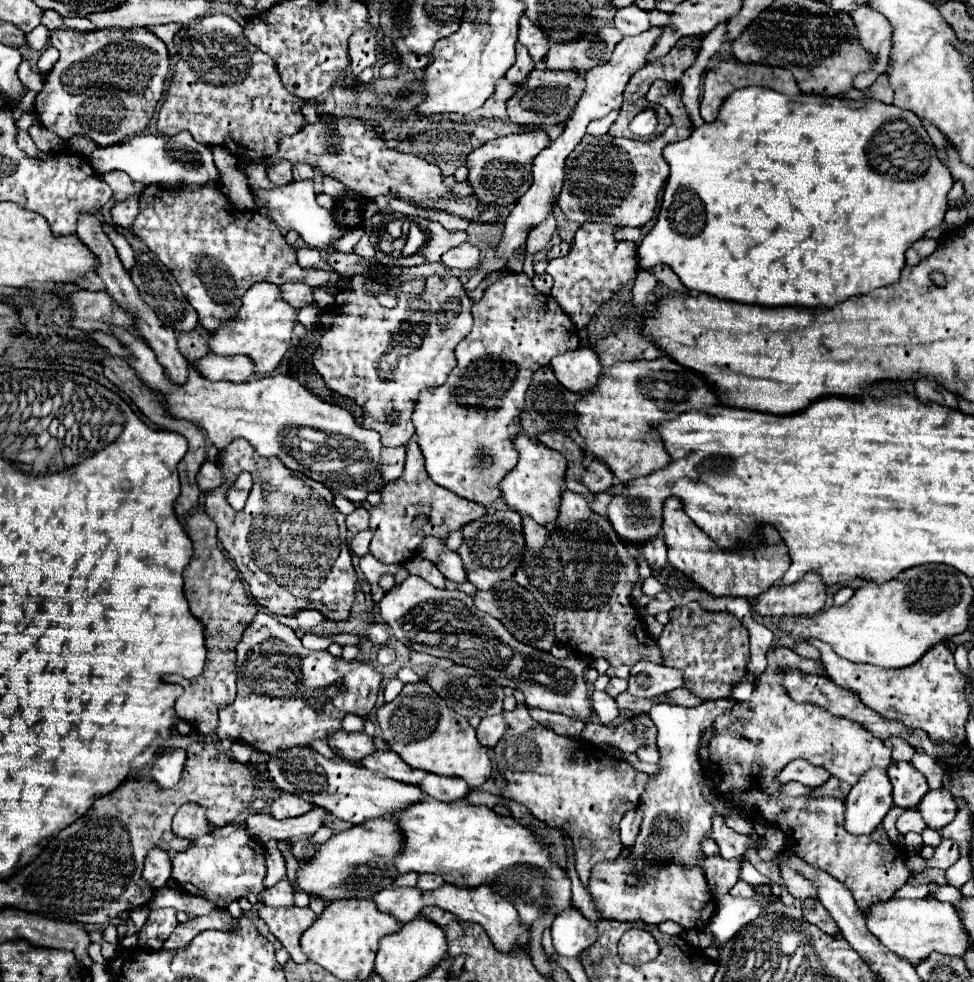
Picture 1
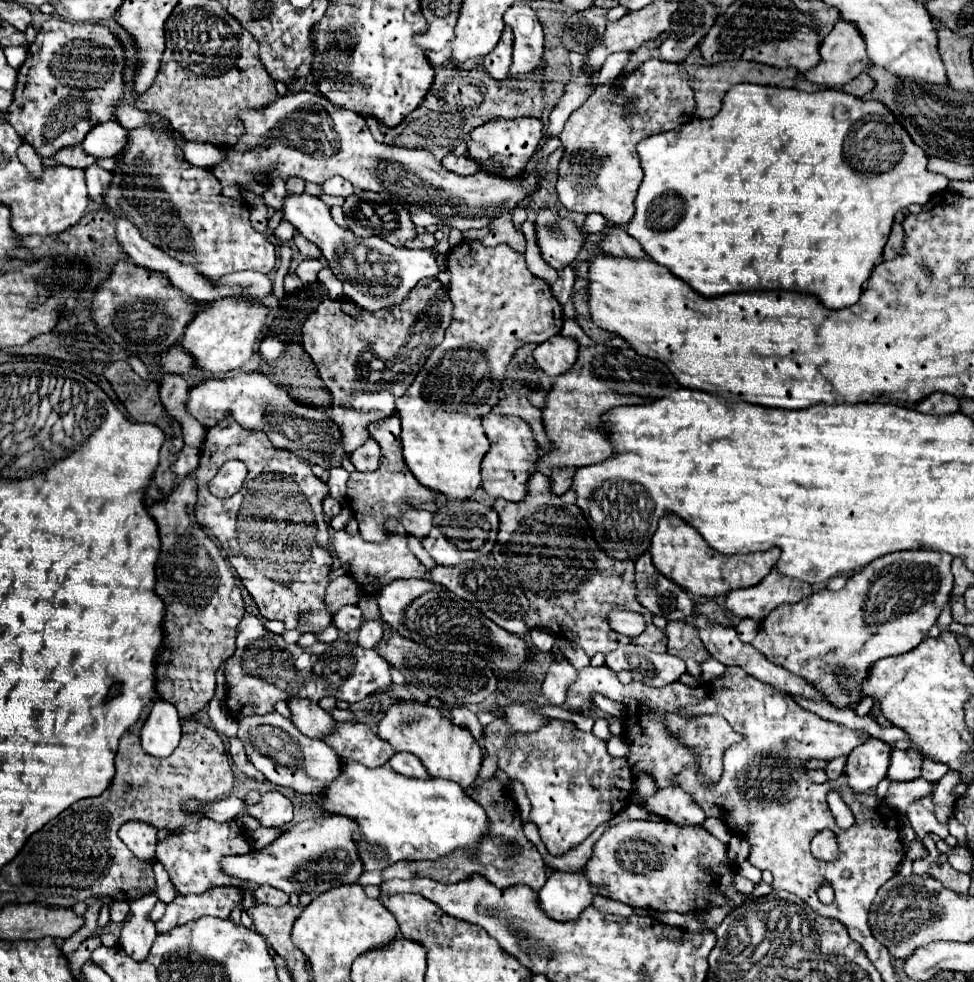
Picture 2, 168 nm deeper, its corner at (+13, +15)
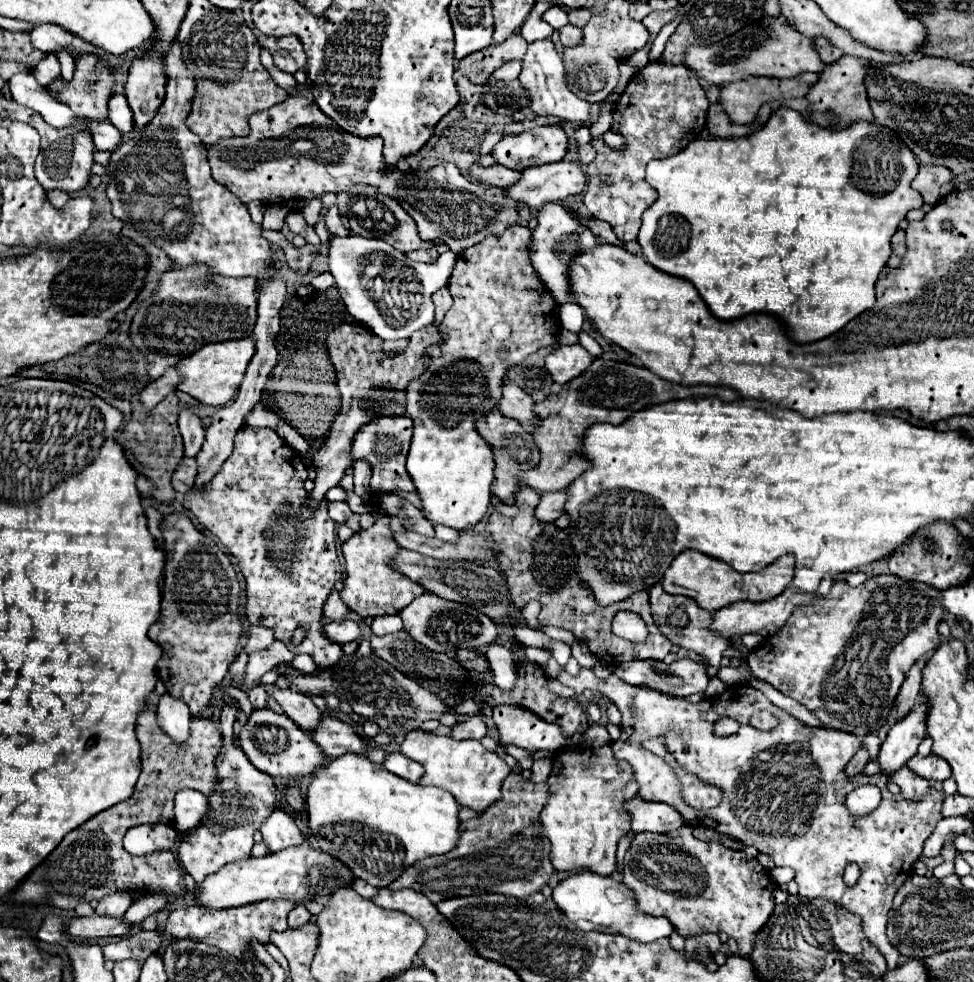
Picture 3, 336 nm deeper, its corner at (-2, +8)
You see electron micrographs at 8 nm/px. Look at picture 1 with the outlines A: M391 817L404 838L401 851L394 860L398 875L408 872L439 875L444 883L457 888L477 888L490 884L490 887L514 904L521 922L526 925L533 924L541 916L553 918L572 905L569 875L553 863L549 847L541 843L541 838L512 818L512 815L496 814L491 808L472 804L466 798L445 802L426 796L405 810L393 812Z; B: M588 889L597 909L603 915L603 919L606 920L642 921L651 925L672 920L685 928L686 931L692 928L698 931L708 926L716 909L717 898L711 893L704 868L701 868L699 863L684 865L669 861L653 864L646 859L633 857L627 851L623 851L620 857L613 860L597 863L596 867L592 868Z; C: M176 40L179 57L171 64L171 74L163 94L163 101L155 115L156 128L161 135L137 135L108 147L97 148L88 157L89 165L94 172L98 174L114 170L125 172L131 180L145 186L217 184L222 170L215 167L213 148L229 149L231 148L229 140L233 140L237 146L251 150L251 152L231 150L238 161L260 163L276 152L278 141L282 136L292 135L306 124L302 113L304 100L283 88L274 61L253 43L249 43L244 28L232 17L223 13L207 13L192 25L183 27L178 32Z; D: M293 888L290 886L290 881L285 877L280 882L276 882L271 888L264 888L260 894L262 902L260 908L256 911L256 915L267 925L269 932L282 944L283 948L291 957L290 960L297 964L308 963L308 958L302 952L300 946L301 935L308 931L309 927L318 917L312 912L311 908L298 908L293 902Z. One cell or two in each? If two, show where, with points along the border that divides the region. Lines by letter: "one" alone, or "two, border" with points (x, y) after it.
A: one
B: one
C: two, border (161, 135), (174, 135), (179, 131), (185, 130), (196, 141), (209, 145), (212, 148)
D: two, border (262, 904), (272, 907), (289, 907), (294, 905)

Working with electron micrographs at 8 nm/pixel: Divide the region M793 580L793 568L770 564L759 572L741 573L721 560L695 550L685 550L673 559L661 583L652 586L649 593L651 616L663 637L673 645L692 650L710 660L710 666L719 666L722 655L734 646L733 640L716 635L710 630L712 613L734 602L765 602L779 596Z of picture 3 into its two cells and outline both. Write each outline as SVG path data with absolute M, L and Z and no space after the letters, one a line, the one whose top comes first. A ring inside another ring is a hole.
M685 550L673 559L665 571L663 590L672 595L694 599L700 608L715 613L734 602L765 602L779 596L793 580L793 568L770 564L759 572L741 573L721 560L706 556L695 550Z
M660 583L652 586L648 593L654 623L663 637L668 638L672 645L677 645L685 650L692 650L697 655L706 656L710 660L710 666L719 666L723 652L728 648L735 647L732 639L718 636L710 630L712 612L700 608L694 599L669 594L663 590Z

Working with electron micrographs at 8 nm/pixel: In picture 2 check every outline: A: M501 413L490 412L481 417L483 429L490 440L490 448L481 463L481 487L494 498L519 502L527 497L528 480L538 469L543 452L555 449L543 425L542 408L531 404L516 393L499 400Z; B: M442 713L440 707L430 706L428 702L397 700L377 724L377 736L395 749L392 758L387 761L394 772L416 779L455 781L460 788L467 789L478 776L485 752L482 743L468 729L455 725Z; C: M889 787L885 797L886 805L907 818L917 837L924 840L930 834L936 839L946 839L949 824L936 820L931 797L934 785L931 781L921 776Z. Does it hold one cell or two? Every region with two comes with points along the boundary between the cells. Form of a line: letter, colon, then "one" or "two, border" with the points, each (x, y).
A: two, border (500, 413), (517, 415), (524, 420), (531, 428), (533, 437), (542, 452)
B: two, border (395, 752), (411, 752), (431, 777)
C: two, border (930, 795), (922, 796), (912, 802), (907, 807), (904, 815)

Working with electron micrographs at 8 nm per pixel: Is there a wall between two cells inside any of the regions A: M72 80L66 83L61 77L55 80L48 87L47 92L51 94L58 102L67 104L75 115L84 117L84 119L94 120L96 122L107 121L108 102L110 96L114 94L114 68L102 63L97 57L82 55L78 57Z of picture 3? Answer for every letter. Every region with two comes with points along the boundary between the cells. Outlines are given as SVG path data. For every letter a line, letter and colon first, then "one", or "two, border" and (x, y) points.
A: one

